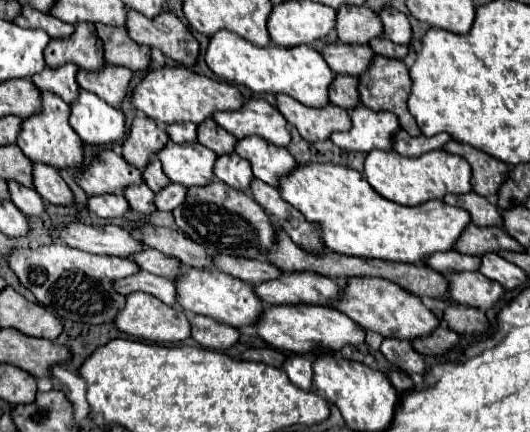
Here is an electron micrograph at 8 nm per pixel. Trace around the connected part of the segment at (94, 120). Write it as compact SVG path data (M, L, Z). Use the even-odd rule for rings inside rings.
M79 89L79 97L69 107L69 125L81 141L91 145L109 145L125 135L123 113L95 97L95 93Z

